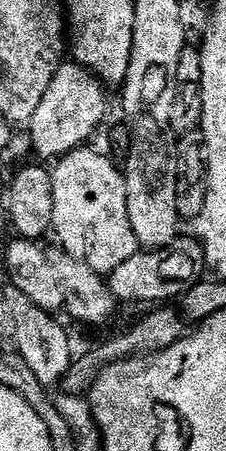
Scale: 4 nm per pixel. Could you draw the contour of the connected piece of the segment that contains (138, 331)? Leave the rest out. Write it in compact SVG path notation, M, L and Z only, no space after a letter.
M157 306L150 309L153 311L141 322L133 325L129 332L119 334L105 341L83 356L78 355L64 374L64 380L61 383L62 393L84 397L88 395L90 388L92 388L97 378L97 371L101 370L103 367L110 366L111 363L121 362L125 358L157 353L166 350L171 344L177 343L178 340L183 337L185 327L183 328L181 324L183 320L180 313L174 307L173 309L167 307L168 306Z

